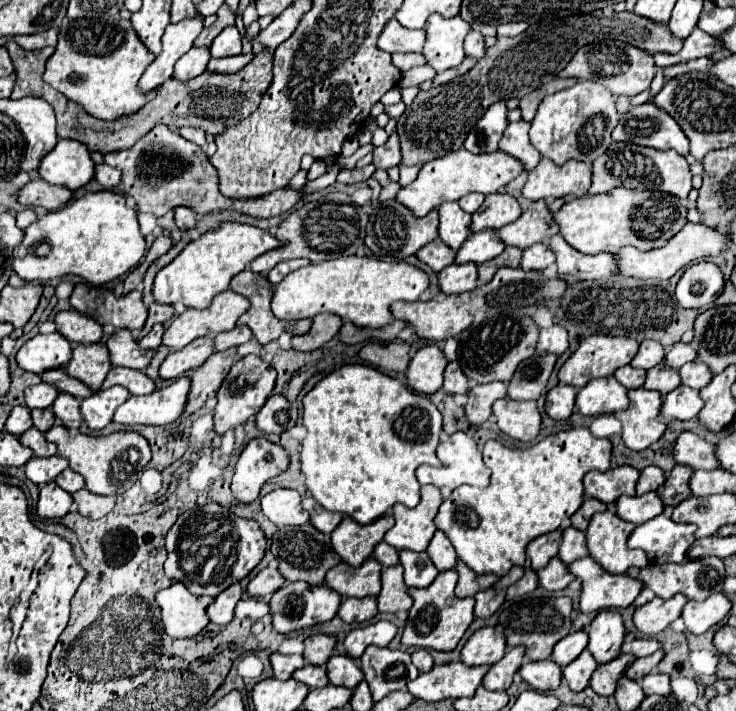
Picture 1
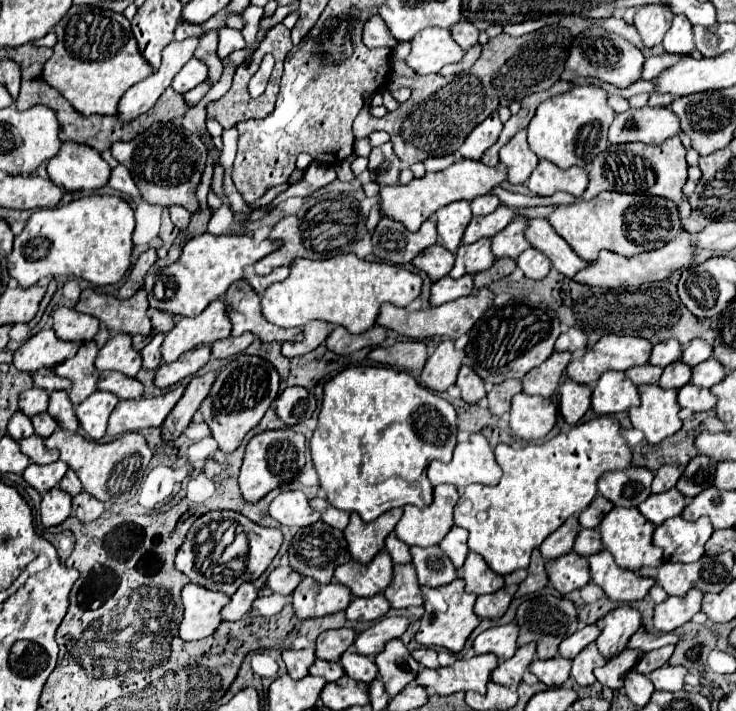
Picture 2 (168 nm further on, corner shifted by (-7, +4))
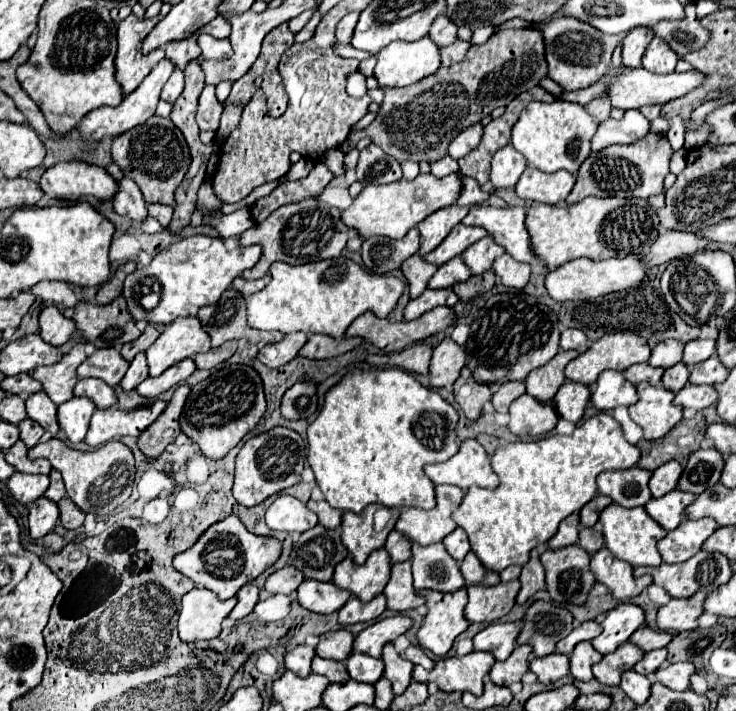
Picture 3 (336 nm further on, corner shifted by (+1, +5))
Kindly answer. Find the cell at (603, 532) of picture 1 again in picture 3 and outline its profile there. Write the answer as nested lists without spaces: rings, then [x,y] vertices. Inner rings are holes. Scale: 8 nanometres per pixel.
[[[611,504],[607,510],[601,512],[599,522],[601,522],[605,546],[615,558],[629,562],[633,568],[637,568],[637,566],[659,566],[661,564],[661,554],[657,552],[655,544],[667,532],[643,510],[643,506],[623,508],[619,504]]]

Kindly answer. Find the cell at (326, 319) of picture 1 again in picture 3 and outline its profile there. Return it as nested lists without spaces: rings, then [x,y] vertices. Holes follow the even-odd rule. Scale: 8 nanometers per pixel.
[[[291,332],[281,342],[267,344],[265,348],[261,348],[257,358],[269,368],[279,368],[279,366],[287,364],[289,360],[293,360],[305,342],[307,342],[305,332]]]

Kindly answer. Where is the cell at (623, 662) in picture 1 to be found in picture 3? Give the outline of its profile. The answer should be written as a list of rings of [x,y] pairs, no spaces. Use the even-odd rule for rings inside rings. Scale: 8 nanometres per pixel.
[[[625,642],[619,650],[605,654],[603,660],[593,666],[593,676],[605,686],[619,686],[621,674],[631,670],[643,658],[643,654],[645,652],[639,646]]]

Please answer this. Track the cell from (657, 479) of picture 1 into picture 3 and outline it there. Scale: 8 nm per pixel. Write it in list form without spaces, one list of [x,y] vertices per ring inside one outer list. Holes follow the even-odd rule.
[[[667,462],[667,464],[659,466],[659,468],[653,472],[651,480],[649,480],[651,494],[653,494],[655,498],[659,498],[659,496],[671,492],[671,490],[677,486],[677,480],[679,480],[679,476],[681,476],[681,470],[683,470],[683,468],[681,468],[677,462]]]

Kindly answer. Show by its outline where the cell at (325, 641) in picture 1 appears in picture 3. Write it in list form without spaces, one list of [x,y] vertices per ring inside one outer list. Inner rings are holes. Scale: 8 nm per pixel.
[[[337,630],[321,634],[321,640],[317,644],[317,654],[321,658],[331,660],[345,660],[353,650],[353,634],[349,630]]]

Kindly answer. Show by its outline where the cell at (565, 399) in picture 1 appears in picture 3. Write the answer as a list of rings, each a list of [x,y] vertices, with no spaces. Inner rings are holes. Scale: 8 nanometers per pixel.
[[[565,380],[563,386],[559,388],[559,392],[553,398],[555,410],[561,418],[569,420],[569,422],[579,422],[583,416],[583,410],[589,402],[589,388],[585,384],[579,382],[571,382]]]

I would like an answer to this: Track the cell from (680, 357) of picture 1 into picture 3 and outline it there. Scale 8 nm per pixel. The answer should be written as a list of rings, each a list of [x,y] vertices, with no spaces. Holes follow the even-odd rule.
[[[693,340],[693,342],[685,344],[683,364],[687,364],[691,368],[691,366],[707,360],[713,354],[715,354],[715,340]]]

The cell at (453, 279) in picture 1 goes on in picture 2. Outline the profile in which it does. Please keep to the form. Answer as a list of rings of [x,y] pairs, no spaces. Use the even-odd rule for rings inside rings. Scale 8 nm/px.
[[[443,277],[435,285],[431,285],[431,297],[429,303],[433,307],[455,301],[459,297],[467,297],[473,291],[473,277],[461,277],[461,279],[451,279]]]

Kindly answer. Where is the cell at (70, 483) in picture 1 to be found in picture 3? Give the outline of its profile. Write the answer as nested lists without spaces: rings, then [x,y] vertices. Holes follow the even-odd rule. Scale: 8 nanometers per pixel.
[[[51,470],[51,472],[49,472],[49,478],[51,478],[51,486],[47,488],[45,496],[47,496],[49,500],[53,500],[53,502],[59,502],[59,500],[65,498],[65,494],[67,494],[67,490],[63,488],[63,478],[59,476],[59,470]]]

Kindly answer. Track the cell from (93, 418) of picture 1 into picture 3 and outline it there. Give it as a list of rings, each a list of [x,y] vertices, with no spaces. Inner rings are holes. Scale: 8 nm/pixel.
[[[71,398],[69,402],[61,404],[57,410],[57,418],[59,418],[59,426],[67,432],[67,438],[77,444],[85,440],[87,428],[89,428],[89,420],[95,412],[95,404],[91,404],[91,400],[87,398]]]

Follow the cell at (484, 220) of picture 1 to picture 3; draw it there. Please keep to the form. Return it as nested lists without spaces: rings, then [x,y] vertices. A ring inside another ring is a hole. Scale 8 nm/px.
[[[459,224],[451,230],[451,234],[443,240],[443,244],[439,244],[433,252],[429,252],[425,256],[427,262],[435,262],[437,266],[445,264],[447,260],[451,260],[453,256],[459,256],[467,246],[471,246],[473,242],[481,240],[483,236],[487,236],[483,232],[483,228],[475,228],[475,226],[465,226],[465,224]]]

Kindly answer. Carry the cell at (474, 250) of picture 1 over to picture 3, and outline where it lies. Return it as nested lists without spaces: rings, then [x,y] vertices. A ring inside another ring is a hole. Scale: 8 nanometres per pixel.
[[[455,256],[455,260],[449,260],[447,264],[439,266],[439,270],[433,274],[429,288],[449,288],[455,282],[463,282],[471,276],[471,270],[467,264],[463,264],[461,256]]]

